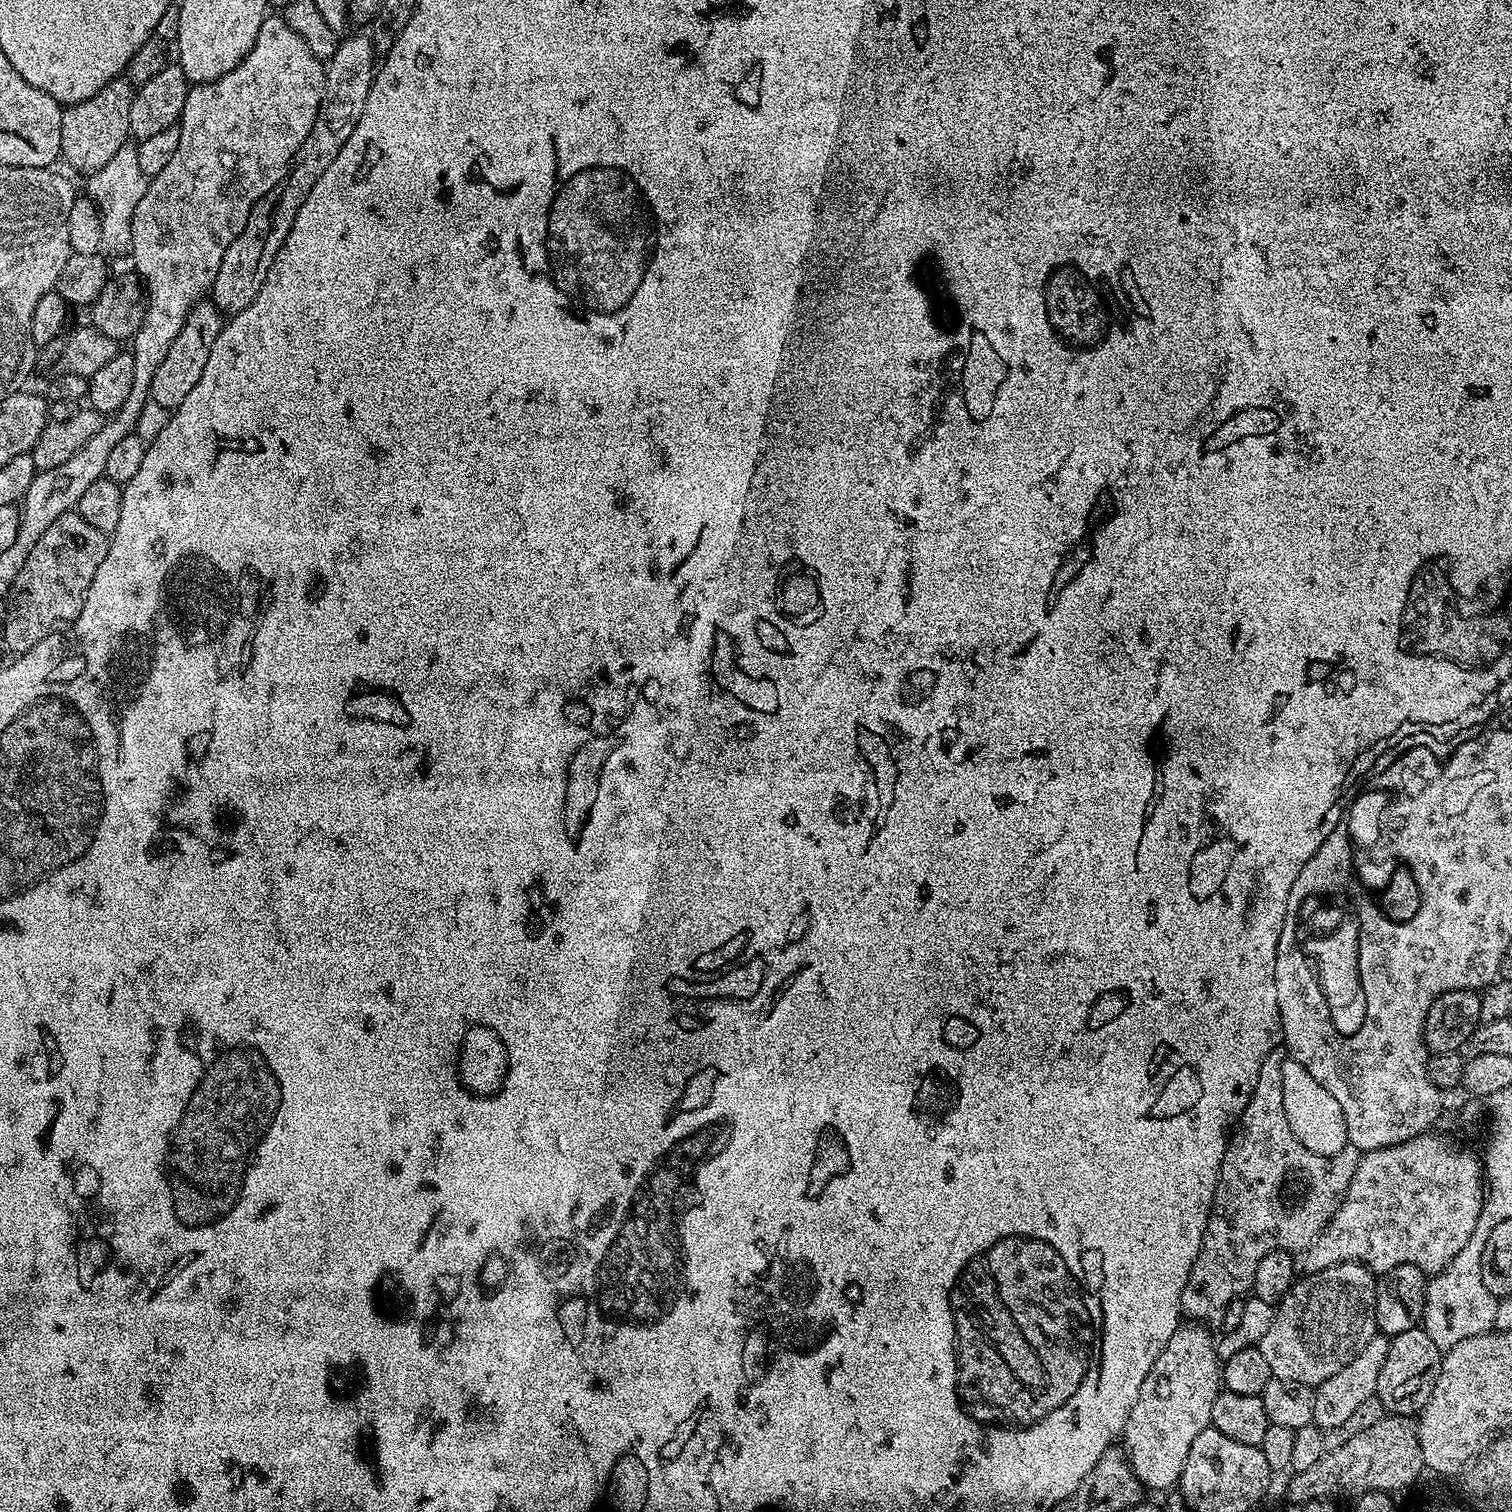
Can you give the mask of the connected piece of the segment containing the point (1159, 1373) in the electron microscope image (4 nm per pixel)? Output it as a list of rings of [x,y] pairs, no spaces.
[[[1199,1323],[1189,1324],[1189,1328],[1188,1325],[1182,1326],[1175,1332],[1158,1354],[1154,1366],[1150,1366],[1146,1382],[1142,1382],[1142,1390],[1138,1390],[1138,1402],[1134,1402],[1122,1433],[1128,1461],[1145,1489],[1179,1485],[1186,1454],[1190,1454],[1194,1438],[1198,1438],[1198,1434],[1211,1425],[1214,1398],[1222,1390],[1222,1360],[1216,1354],[1214,1336]]]

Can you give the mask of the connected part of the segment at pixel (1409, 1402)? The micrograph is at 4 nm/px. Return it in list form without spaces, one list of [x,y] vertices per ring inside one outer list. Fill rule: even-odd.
[[[1417,1326],[1391,1337],[1388,1342],[1386,1362],[1382,1362],[1382,1370],[1378,1374],[1378,1382],[1376,1383],[1376,1396],[1382,1402],[1385,1413],[1412,1418],[1423,1412],[1436,1385],[1436,1379],[1440,1373],[1441,1359],[1442,1349],[1434,1346],[1434,1342],[1430,1342],[1430,1334],[1426,1334],[1423,1327]]]

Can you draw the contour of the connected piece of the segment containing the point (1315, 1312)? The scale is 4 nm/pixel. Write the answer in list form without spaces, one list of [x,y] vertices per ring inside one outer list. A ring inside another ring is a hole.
[[[1351,1263],[1336,1264],[1333,1268],[1311,1273],[1303,1278],[1297,1279],[1280,1301],[1274,1322],[1270,1322],[1270,1330],[1266,1330],[1258,1347],[1275,1379],[1315,1386],[1338,1374],[1338,1370],[1350,1363],[1364,1349],[1366,1342],[1377,1335],[1374,1310],[1377,1277],[1364,1265]]]

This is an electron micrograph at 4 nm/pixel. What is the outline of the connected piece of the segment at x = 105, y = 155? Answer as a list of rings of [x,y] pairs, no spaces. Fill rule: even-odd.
[[[117,78],[102,86],[98,94],[77,104],[69,104],[62,114],[60,155],[76,172],[93,174],[102,170],[110,158],[130,140],[130,102],[134,86],[126,78]]]

